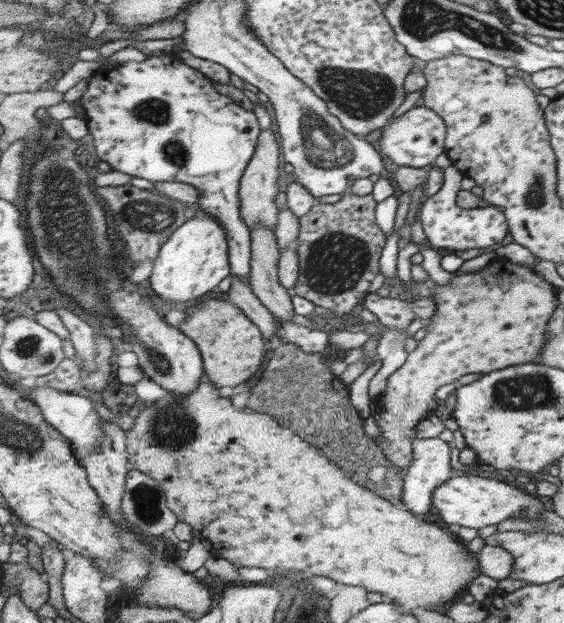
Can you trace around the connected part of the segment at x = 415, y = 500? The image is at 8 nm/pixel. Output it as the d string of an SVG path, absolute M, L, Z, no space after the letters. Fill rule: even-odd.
M413 438L412 444L415 445L413 460L404 473L404 493L403 503L409 507L411 512L417 516L433 512L434 492L441 485L444 485L451 478L451 448L445 440L441 438Z

